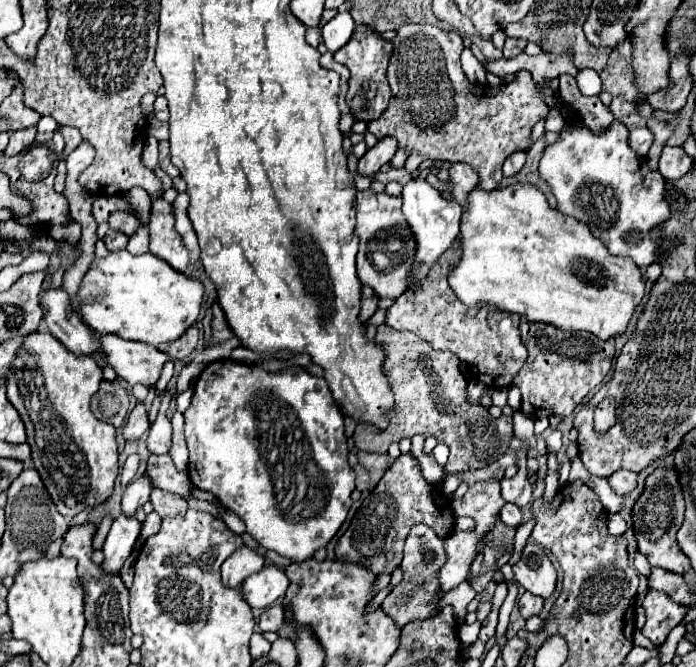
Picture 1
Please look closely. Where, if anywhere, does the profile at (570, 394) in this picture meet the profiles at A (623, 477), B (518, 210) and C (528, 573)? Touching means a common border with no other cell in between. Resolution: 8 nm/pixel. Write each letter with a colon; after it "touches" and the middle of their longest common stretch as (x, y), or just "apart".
A: apart
B: touches (567, 331)
C: apart

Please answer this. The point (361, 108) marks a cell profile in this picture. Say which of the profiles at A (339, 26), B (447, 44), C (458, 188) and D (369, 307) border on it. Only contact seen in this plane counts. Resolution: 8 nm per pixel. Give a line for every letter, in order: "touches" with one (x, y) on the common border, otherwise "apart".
A: touches (346, 41)
B: touches (387, 83)
C: apart
D: apart

